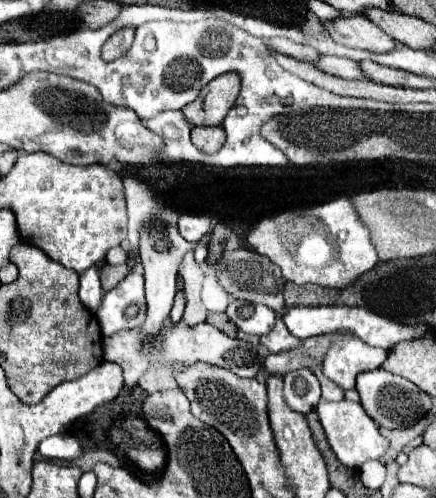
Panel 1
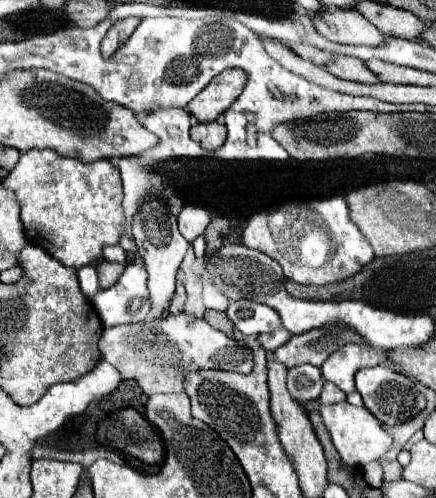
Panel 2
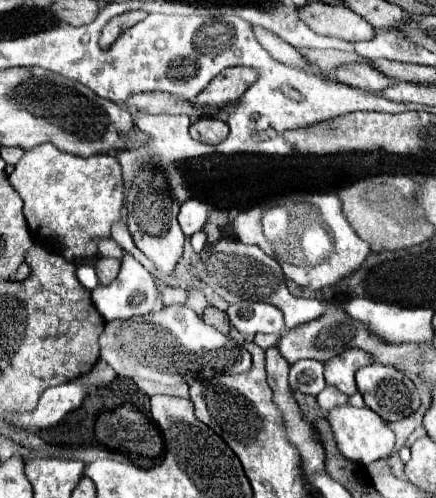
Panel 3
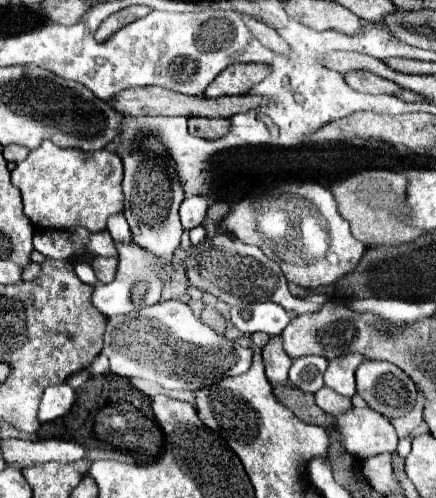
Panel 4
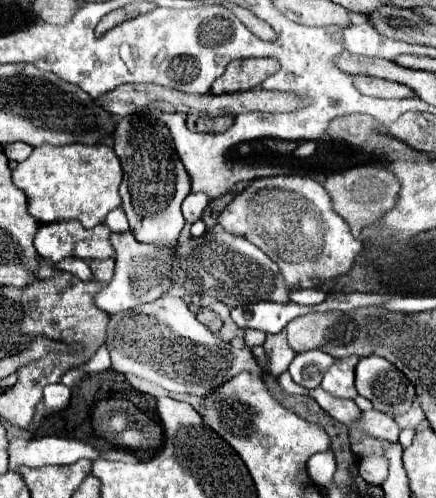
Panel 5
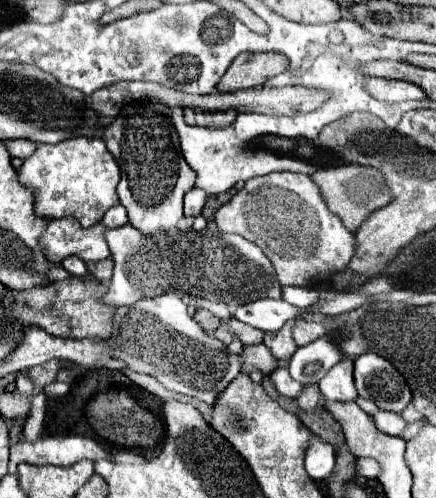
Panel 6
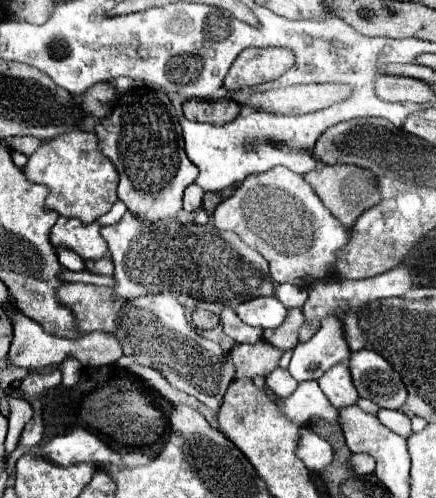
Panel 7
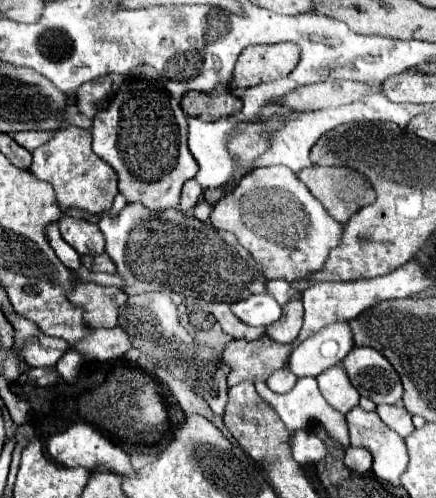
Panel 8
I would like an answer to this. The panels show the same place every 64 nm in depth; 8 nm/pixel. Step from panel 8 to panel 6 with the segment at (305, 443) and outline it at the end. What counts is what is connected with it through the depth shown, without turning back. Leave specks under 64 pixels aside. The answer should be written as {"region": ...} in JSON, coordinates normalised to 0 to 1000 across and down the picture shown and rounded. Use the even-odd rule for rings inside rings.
{"region":[[[729,880],[711,884],[711,896],[702,900],[702,924],[697,924],[702,948],[720,964],[743,964],[766,944],[766,900],[752,888],[739,888]]]}

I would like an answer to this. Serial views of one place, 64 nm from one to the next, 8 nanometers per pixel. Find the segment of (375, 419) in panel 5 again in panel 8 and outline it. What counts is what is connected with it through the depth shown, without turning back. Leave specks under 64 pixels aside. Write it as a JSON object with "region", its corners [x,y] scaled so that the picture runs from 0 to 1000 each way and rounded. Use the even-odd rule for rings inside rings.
{"region":[[[872,811],[867,815],[867,835],[876,839],[876,847],[885,855],[894,855],[899,863],[908,863],[922,880],[940,876],[950,867],[950,851],[945,851],[945,835],[936,831],[936,823],[922,811]]]}

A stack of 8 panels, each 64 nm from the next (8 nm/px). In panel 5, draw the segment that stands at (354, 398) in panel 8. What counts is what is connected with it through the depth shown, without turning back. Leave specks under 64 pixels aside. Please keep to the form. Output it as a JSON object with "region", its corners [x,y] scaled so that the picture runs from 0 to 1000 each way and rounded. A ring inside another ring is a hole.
{"region":[[[798,715],[798,719],[784,719],[784,723],[771,723],[743,763],[739,763],[739,779],[761,791],[761,795],[775,795],[775,799],[817,799],[821,787],[812,779],[812,739],[821,731],[821,715]]]}

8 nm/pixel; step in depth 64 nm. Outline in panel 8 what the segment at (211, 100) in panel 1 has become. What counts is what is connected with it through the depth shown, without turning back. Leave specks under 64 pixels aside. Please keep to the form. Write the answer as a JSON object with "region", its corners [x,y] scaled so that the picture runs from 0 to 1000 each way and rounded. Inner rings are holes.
{"region":[[[670,84],[610,92],[569,92],[537,137],[532,177],[573,177],[596,165],[619,165],[665,149],[688,120],[688,96]]]}

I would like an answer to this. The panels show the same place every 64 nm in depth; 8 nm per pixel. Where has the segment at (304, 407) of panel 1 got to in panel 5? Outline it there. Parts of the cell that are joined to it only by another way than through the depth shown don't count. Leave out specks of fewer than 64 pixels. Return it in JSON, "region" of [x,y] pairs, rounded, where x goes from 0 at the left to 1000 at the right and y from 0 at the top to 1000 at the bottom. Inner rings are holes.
{"region":[[[720,699],[706,707],[683,707],[670,723],[661,747],[670,763],[697,779],[725,779],[739,767],[743,747],[766,731],[766,719],[739,699]]]}

